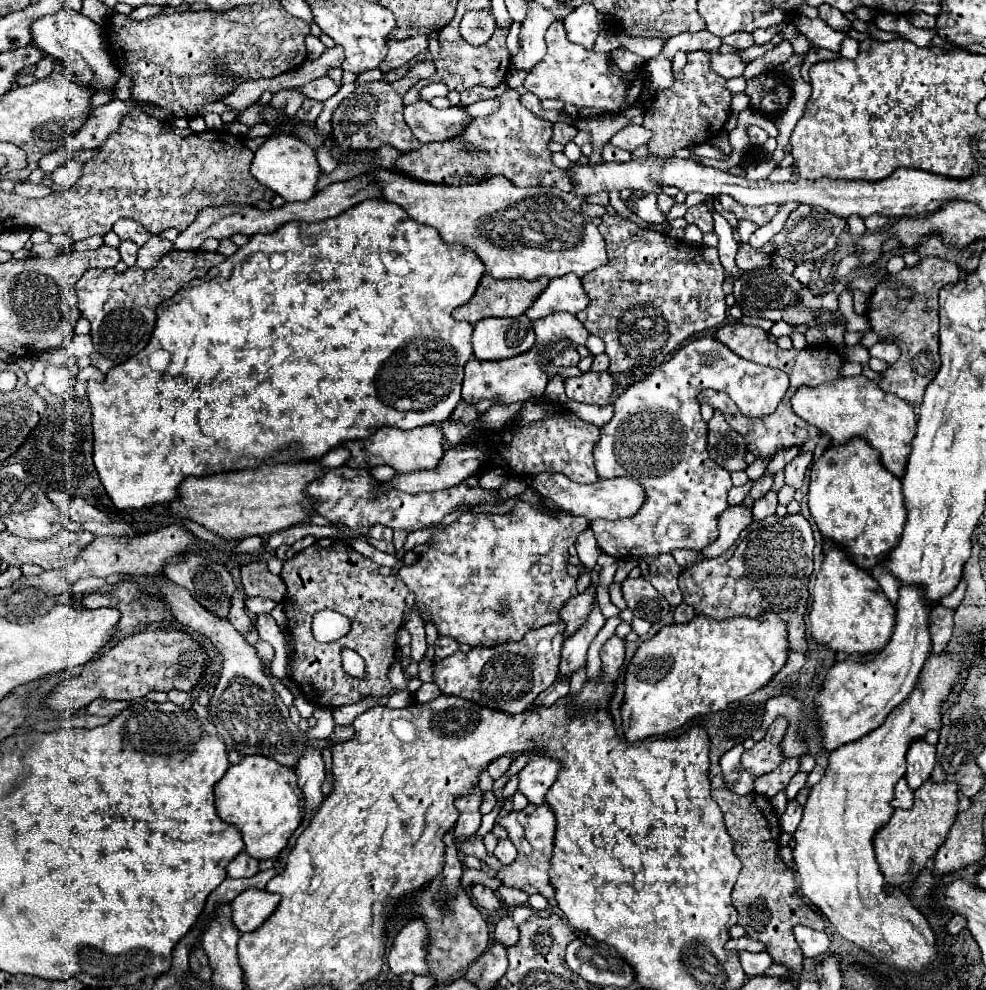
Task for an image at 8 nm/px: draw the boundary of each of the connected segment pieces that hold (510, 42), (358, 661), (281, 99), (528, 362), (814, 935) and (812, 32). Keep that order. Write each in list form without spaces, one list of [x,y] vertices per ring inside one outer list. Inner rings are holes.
[[[513,22],[506,39],[506,46],[511,56],[515,56],[520,50],[518,35],[521,30],[521,23]]]
[[[343,648],[341,656],[343,656],[343,670],[349,676],[355,676],[355,678],[363,678],[365,676],[365,662],[363,662],[363,658],[355,650]]]
[[[293,86],[293,88],[285,88],[285,90],[275,92],[275,96],[271,100],[271,106],[281,108],[285,116],[295,116],[295,112],[299,110],[299,106],[305,100],[307,100],[307,96],[299,90],[299,86]]]
[[[561,338],[561,340],[551,340],[547,344],[541,344],[537,348],[531,348],[529,352],[521,354],[521,356],[513,356],[513,360],[477,360],[471,358],[465,364],[465,378],[463,378],[463,402],[467,404],[477,404],[479,400],[491,400],[493,404],[499,406],[507,406],[507,404],[521,404],[527,402],[531,398],[543,396],[543,390],[549,382],[547,372],[543,370],[543,366],[551,364],[565,346],[575,346],[575,342],[571,342],[569,338]]]
[[[795,926],[793,934],[795,934],[795,940],[801,946],[805,958],[817,958],[817,956],[825,954],[829,948],[829,938],[825,932],[817,932],[807,926]]]
[[[799,16],[795,20],[795,26],[809,38],[813,48],[827,48],[827,50],[833,50],[833,52],[839,52],[841,50],[841,42],[849,36],[847,32],[837,32],[837,30],[829,28],[819,18]]]

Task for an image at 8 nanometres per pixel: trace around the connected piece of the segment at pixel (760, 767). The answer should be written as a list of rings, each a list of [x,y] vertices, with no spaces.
[[[783,716],[775,718],[775,722],[767,728],[765,736],[759,742],[755,742],[751,750],[743,754],[741,758],[743,768],[749,770],[753,776],[761,776],[775,770],[785,760],[781,750],[781,740],[785,736],[785,730],[787,730],[787,718]]]

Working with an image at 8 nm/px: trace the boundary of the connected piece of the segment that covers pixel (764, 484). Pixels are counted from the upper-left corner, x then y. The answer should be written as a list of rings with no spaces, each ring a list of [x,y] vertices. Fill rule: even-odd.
[[[765,474],[763,478],[759,478],[759,480],[755,482],[755,486],[751,488],[749,496],[751,496],[753,500],[757,500],[757,498],[765,496],[765,494],[771,490],[771,486],[773,486],[773,476],[771,476],[771,474]]]

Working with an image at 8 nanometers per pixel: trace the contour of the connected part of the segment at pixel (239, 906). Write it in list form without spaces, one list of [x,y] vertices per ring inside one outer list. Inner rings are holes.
[[[249,888],[231,902],[233,924],[239,928],[239,932],[253,932],[275,912],[277,904],[279,904],[277,894]]]

